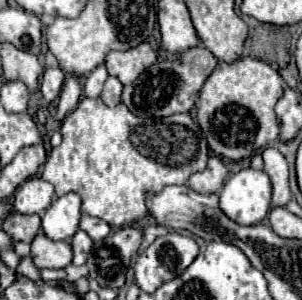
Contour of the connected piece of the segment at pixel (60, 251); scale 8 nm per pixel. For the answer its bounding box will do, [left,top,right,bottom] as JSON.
[32,232,72,270]

